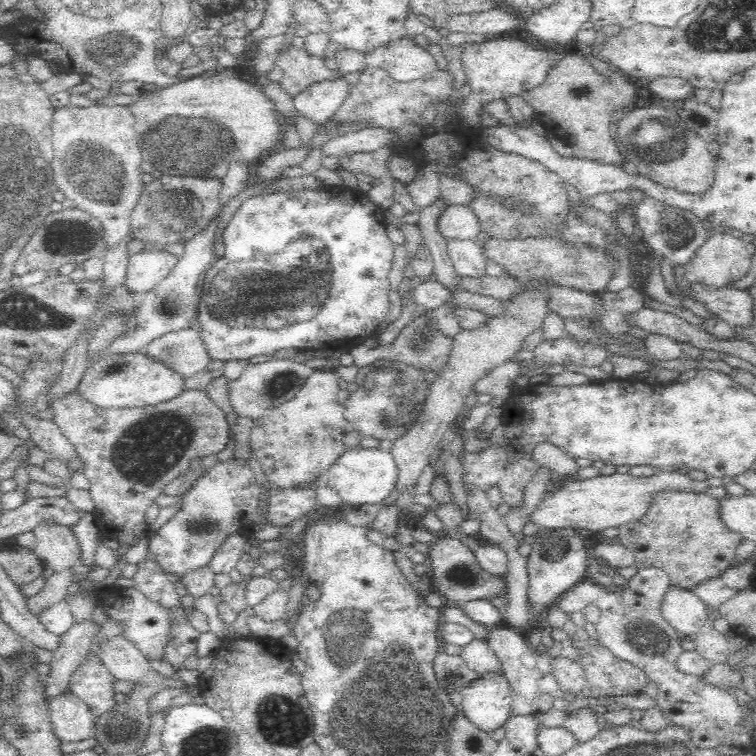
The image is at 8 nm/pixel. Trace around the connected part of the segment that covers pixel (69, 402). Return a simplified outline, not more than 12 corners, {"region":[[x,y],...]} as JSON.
{"region":[[206,389],[48,414],[88,463],[101,537],[131,546],[164,486],[231,433]]}

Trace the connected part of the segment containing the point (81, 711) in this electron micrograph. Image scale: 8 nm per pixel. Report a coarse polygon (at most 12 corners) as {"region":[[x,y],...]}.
{"region":[[75,694],[51,697],[53,732],[69,743],[94,737],[90,709]]}

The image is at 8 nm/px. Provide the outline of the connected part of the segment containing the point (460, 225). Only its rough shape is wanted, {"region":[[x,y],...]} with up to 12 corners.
{"region":[[448,205],[439,224],[445,238],[476,239],[475,210]]}

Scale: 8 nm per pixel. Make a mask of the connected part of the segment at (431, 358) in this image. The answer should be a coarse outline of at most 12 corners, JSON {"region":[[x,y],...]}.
{"region":[[426,316],[410,321],[395,343],[348,349],[359,368],[378,360],[401,361],[435,373],[451,340],[435,336]]}

